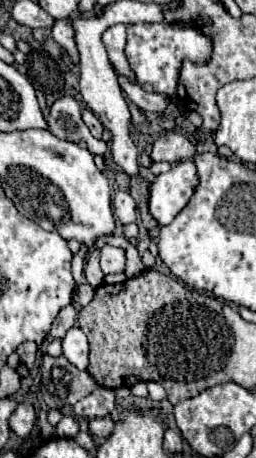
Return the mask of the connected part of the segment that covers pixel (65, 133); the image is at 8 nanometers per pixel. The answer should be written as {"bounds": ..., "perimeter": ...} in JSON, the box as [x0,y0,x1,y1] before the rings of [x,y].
{"bounds":[47,96,107,154],"perimeter":[[[63,96],[51,106],[47,124],[49,124],[49,132],[61,140],[71,140],[71,142],[85,140],[93,154],[103,154],[107,150],[107,144],[103,140],[91,136],[89,128],[81,120],[79,104],[71,96]]]}

